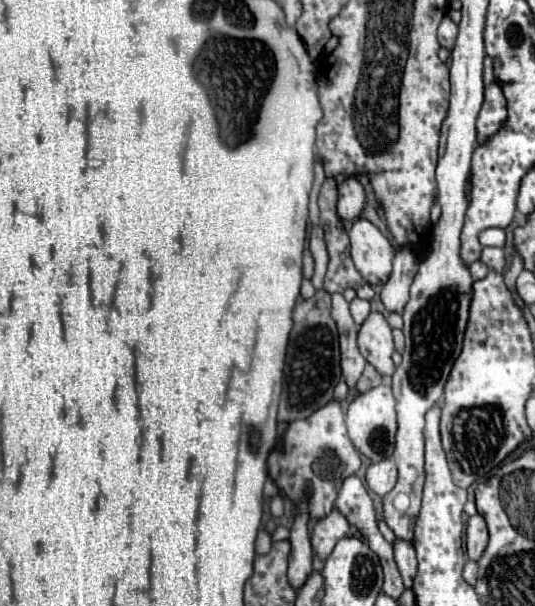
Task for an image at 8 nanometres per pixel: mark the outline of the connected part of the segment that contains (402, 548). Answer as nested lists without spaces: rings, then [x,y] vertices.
[[[396,539],[394,543],[394,555],[396,555],[396,565],[400,569],[400,575],[404,579],[404,587],[412,589],[412,581],[414,581],[414,573],[418,571],[418,563],[416,563],[416,551],[410,543]]]

